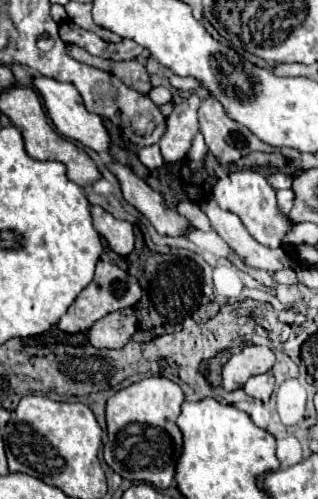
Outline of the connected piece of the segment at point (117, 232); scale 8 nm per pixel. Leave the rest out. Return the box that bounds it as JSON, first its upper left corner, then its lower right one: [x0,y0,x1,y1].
[92,207,134,255]

